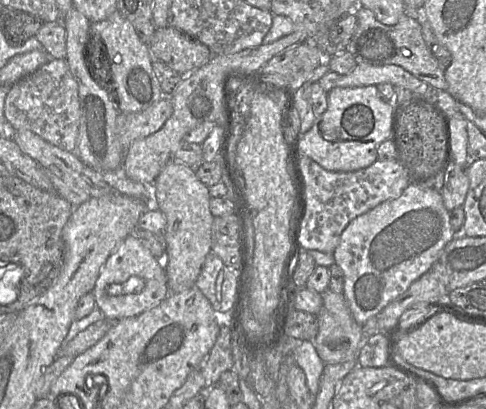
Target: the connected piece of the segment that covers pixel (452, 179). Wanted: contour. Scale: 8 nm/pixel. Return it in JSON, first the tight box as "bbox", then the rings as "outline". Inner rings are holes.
{"bbox":[441,161,469,212],"outline":[[[452,161],[444,174],[441,196],[445,208],[450,212],[463,206],[469,187],[467,167],[461,167]]]}

